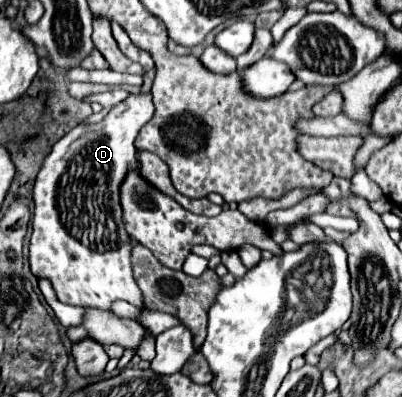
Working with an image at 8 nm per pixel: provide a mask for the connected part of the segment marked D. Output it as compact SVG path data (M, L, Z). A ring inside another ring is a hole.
M129 95L119 103L101 123L77 125L47 155L33 187L33 235L29 243L31 271L39 279L51 281L55 295L61 303L109 309L113 301L127 301L135 307L143 305L141 289L135 283L131 269L131 237L123 227L123 209L119 201L119 189L125 175L137 167L137 149L133 145L139 129L153 117L151 95Z

